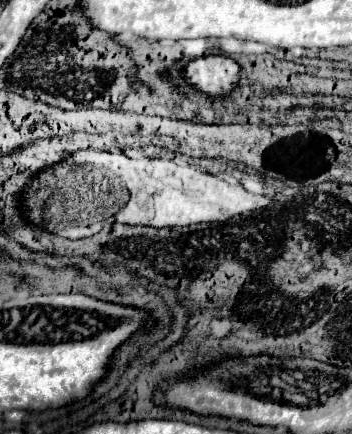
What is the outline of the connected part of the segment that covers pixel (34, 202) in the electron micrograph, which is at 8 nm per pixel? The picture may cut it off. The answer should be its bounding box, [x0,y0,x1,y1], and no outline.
[25,150,271,240]

